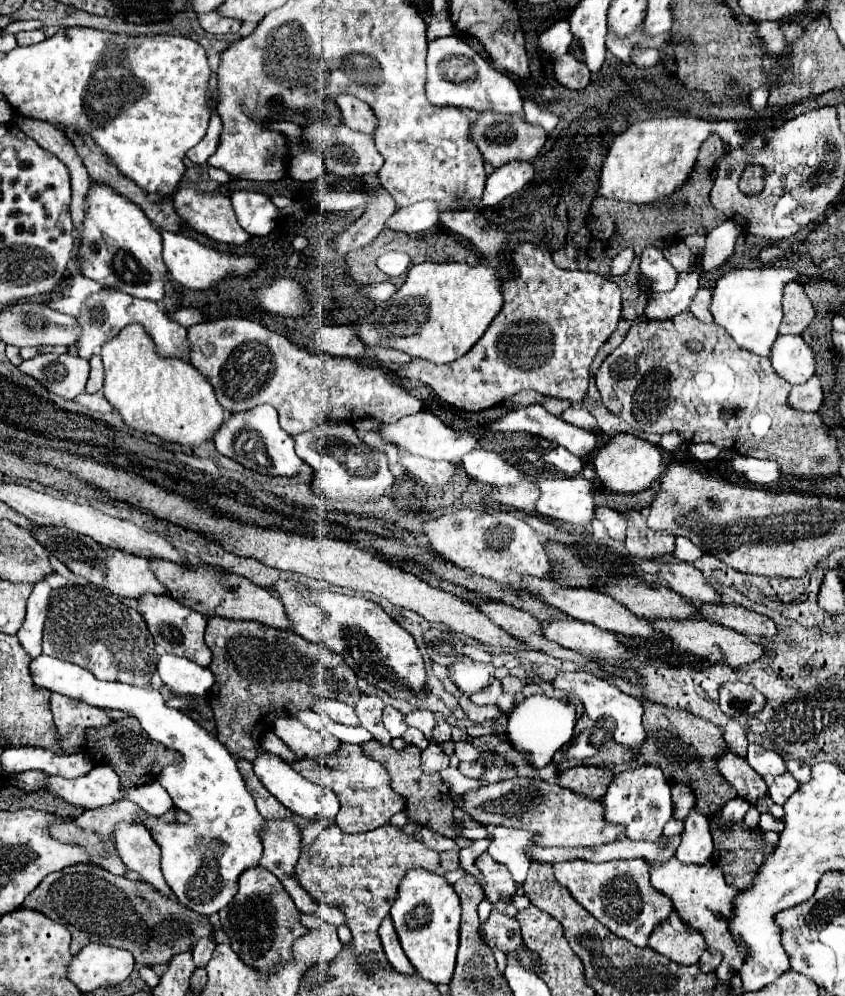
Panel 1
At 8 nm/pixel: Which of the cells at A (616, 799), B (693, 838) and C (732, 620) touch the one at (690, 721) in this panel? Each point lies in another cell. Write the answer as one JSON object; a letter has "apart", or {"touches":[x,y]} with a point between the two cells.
{"A":{"touches":[658,767]},"B":{"touches":[701,813]},"C":"apart"}

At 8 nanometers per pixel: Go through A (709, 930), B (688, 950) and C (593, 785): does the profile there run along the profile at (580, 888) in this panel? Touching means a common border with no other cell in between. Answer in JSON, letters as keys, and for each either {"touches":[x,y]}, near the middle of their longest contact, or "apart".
{"A":{"touches":[655,888]},"B":{"touches":[657,926]},"C":"apart"}

